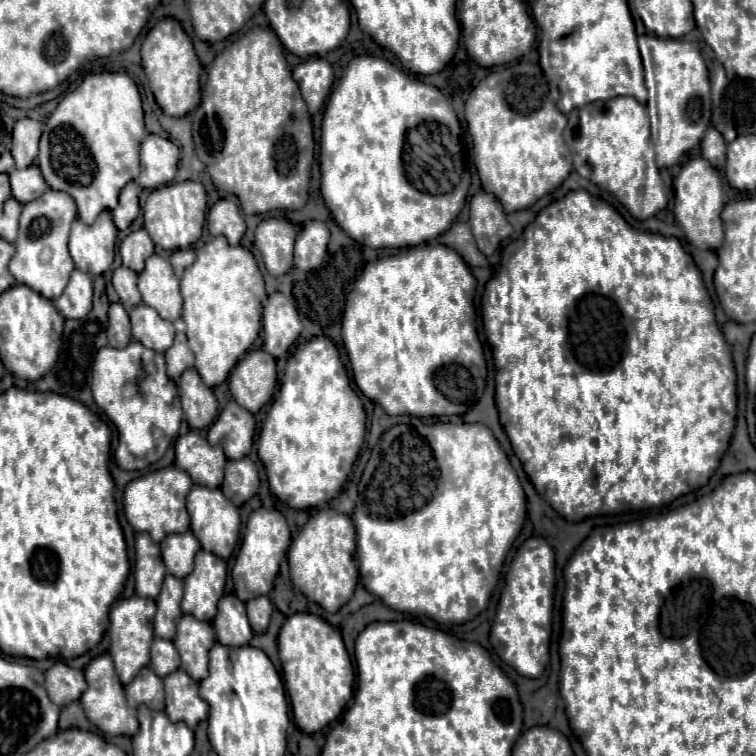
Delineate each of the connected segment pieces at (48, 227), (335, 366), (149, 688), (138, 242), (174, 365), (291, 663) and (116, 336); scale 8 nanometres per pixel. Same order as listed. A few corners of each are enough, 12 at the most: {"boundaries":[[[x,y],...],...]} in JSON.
{"boundaries":[[[48,190],[24,204],[8,270],[56,300],[74,260],[76,204]],[[326,336],[288,360],[258,440],[296,510],[340,494],[364,406]],[[142,668],[126,686],[132,708],[146,704],[164,710],[162,680]],[[144,228],[120,244],[122,264],[142,272],[154,254],[154,242]],[[178,332],[166,350],[166,366],[172,380],[186,368],[194,368],[194,352],[184,332]],[[314,614],[278,634],[294,722],[320,732],[352,698],[340,630]],[[122,304],[108,312],[108,344],[126,348],[130,318]]]}

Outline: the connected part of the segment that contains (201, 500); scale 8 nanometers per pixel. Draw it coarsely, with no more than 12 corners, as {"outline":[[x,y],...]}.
{"outline":[[220,488],[186,498],[202,550],[224,560],[240,538],[240,512]]}

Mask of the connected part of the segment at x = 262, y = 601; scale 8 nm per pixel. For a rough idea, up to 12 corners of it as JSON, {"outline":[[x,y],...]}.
{"outline":[[268,596],[246,602],[250,626],[264,632],[270,622],[272,602]]}

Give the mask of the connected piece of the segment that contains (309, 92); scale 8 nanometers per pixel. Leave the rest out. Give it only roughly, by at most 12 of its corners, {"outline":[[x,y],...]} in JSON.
{"outline":[[322,58],[294,68],[294,80],[310,114],[316,114],[334,84]]}

